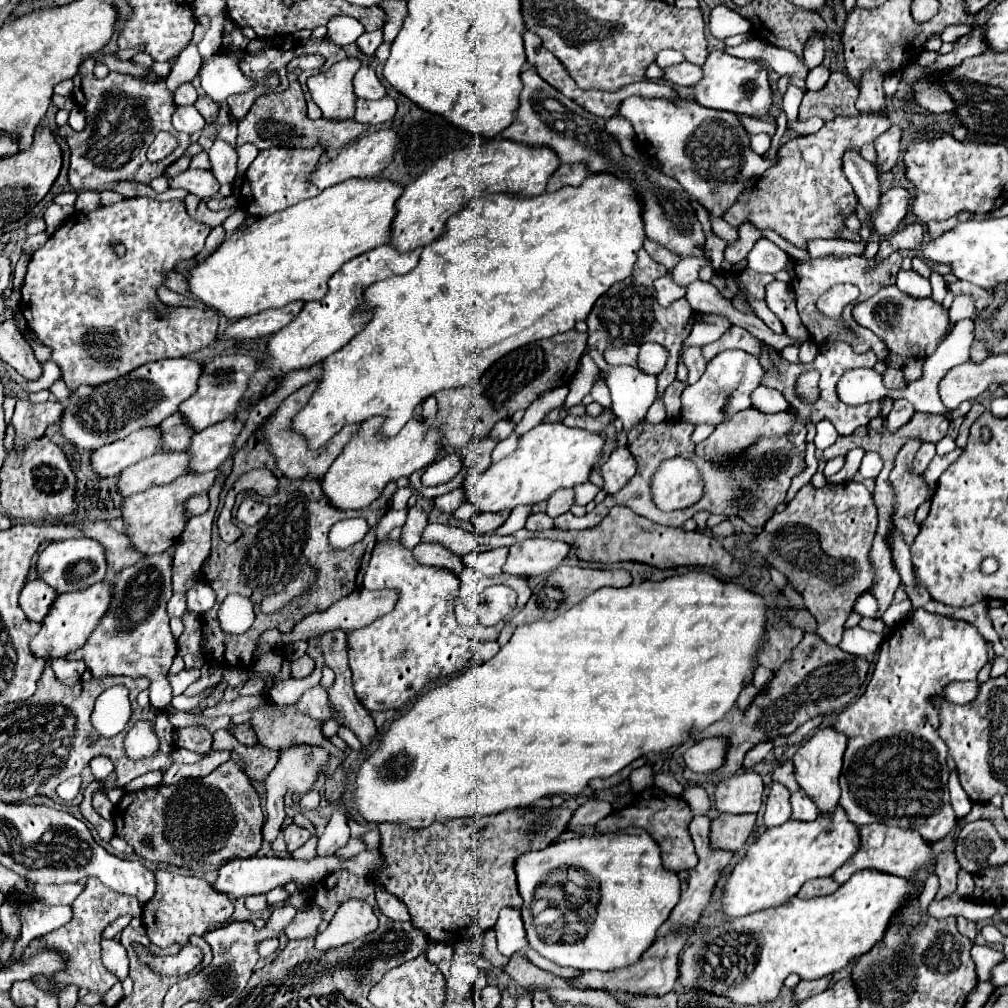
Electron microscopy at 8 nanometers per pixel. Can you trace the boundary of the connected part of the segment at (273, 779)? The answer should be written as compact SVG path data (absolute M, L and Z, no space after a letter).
M290 746L288 750L284 750L280 754L280 760L276 764L276 768L270 772L270 776L264 780L266 784L266 812L268 812L268 818L262 826L262 836L268 844L272 844L282 828L282 818L284 818L284 794L288 790L292 792L308 792L312 788L312 784L316 782L318 778L318 772L324 768L328 760L328 752L322 748L322 746Z

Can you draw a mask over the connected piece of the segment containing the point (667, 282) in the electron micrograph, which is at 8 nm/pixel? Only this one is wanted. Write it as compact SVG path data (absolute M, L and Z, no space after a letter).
M668 270L664 276L656 278L654 280L654 288L656 288L656 298L658 298L658 302L662 306L670 306L672 302L680 300L686 294L686 288L684 286L678 286L672 280L672 270Z

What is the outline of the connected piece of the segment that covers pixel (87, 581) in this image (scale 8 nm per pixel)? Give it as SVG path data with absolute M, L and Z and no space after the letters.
M70 538L70 540L54 540L50 542L38 556L36 562L38 578L44 580L50 588L54 588L58 594L62 592L74 592L84 590L100 580L104 580L106 574L106 558L104 548L90 540L90 538Z

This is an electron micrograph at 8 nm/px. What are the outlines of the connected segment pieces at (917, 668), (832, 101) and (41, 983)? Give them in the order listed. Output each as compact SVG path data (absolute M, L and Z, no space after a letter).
M916 610L914 612L914 620L912 624L898 624L890 638L886 638L880 646L880 652L878 652L878 662L876 662L876 670L872 674L872 680L870 684L866 686L866 692L860 696L858 702L850 704L846 710L842 710L838 714L838 720L836 724L832 726L836 732L848 736L848 746L846 746L846 752L844 752L844 766L842 766L842 774L840 774L840 788L842 788L842 800L840 800L840 806L844 808L844 812L848 814L850 822L854 822L856 826L866 826L866 824L872 824L872 822L882 822L882 824L888 824L888 826L898 826L898 828L908 828L908 830L916 830L926 842L938 842L942 838L946 838L954 828L956 828L956 814L952 810L952 804L950 804L950 792L948 792L948 766L946 766L946 756L948 756L948 746L946 742L938 736L938 704L932 702L930 698L940 698L944 700L944 688L950 684L950 682L966 682L966 680L976 680L978 676L978 670L988 662L988 644L982 640L982 636L978 634L976 628L970 628L970 624L962 624L958 620L952 620L952 618L946 618L946 616L938 616L938 614L930 614L926 610Z
M832 72L826 86L818 92L806 92L798 120L808 120L812 116L822 118L824 122L834 120L836 116L856 116L854 106L858 98L858 86L842 72Z
M96 878L88 880L84 892L76 898L72 908L74 908L74 920L70 920L70 924L58 928L56 932L50 932L50 934L42 936L42 942L50 944L50 948L44 948L44 944L38 944L36 940L32 940L30 946L26 948L26 952L22 954L22 958L30 958L32 954L38 954L42 950L66 952L70 956L70 960L66 960L66 970L58 972L52 978L48 978L48 976L34 976L34 982L38 984L38 988L46 990L50 984L58 984L58 986L76 984L78 988L88 988L90 992L100 992L104 996L108 992L108 988L112 988L120 980L110 970L106 970L104 964L102 964L102 958L100 958L100 950L102 950L100 948L100 936L102 936L102 930L110 922L114 922L116 918L120 918L124 914L132 914L134 918L138 918L142 914L142 910L138 908L138 900L134 900L134 896L120 894L120 892L104 886Z

